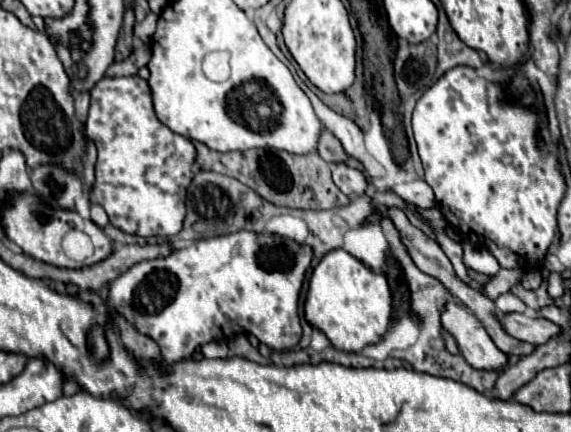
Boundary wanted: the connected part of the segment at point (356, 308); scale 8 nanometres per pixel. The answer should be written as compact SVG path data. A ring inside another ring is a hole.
M343 248L327 252L311 274L305 320L321 330L337 350L357 354L365 346L377 344L391 320L391 290L387 278L369 270Z

